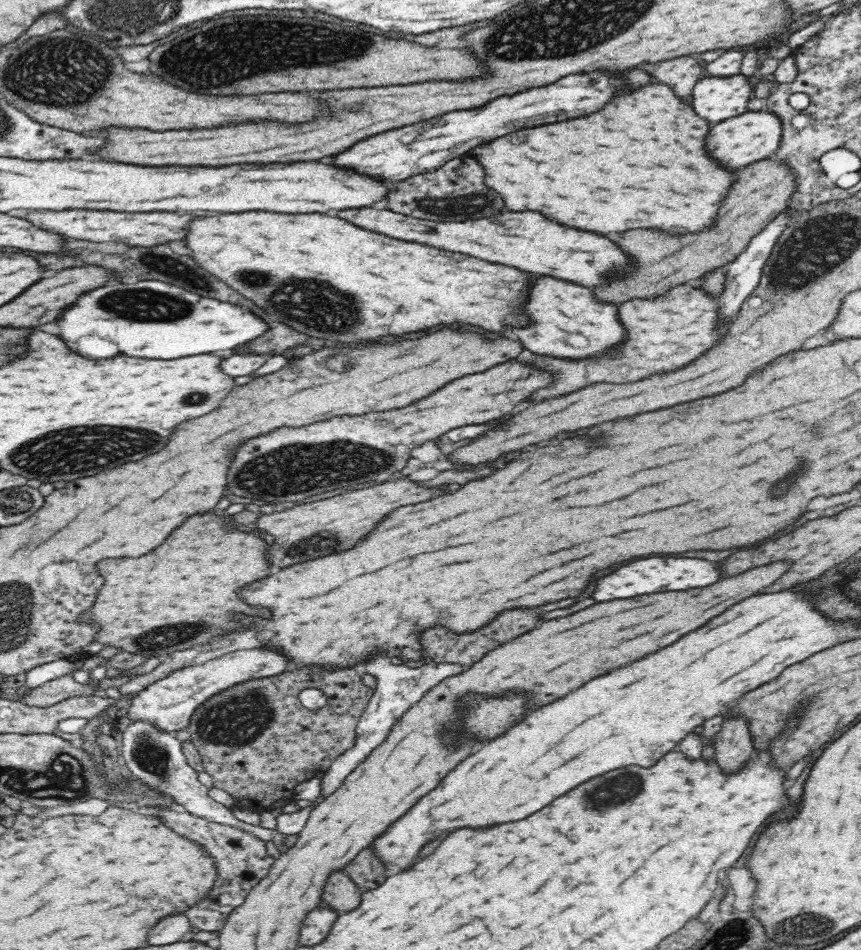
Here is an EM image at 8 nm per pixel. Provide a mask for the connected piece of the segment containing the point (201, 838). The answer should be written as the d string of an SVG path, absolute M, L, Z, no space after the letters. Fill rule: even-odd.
M176 806L152 807L152 810L154 816L162 818L168 824L168 828L174 828L174 832L178 832L180 836L186 836L201 844L205 852L211 854L218 871L218 878L206 900L200 900L196 906L186 908L183 914L189 918L192 926L196 926L200 931L220 931L226 924L230 912L241 906L246 896L250 894L250 890L270 872L275 859L268 854L266 842L252 833L210 822Z

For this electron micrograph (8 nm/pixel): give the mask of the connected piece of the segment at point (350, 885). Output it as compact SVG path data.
M335 871L325 885L322 901L337 912L350 912L358 908L359 888L344 871Z

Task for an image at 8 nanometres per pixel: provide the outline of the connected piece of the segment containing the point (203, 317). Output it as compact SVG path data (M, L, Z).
M140 280L134 284L110 282L98 290L86 292L74 306L66 308L56 324L66 346L90 360L114 358L118 354L174 360L218 350L236 350L264 335L269 327L251 310L192 294L161 280Z

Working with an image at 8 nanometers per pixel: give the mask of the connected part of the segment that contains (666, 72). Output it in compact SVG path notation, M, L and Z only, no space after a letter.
M680 56L674 60L664 60L652 64L642 64L640 68L644 72L672 86L672 90L684 98L690 96L694 85L702 78L702 66L697 56Z

